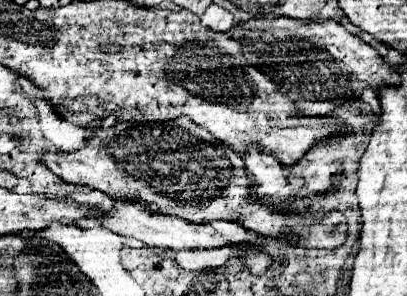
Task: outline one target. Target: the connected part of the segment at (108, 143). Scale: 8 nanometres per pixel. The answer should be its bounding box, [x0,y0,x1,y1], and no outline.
[41,121,347,249]

